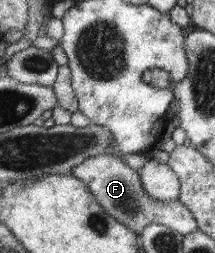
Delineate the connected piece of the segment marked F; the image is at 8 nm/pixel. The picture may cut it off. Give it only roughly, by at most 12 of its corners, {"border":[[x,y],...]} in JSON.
{"border":[[118,158],[85,159],[70,173],[137,234],[152,223],[198,229],[178,198],[161,202]]}

